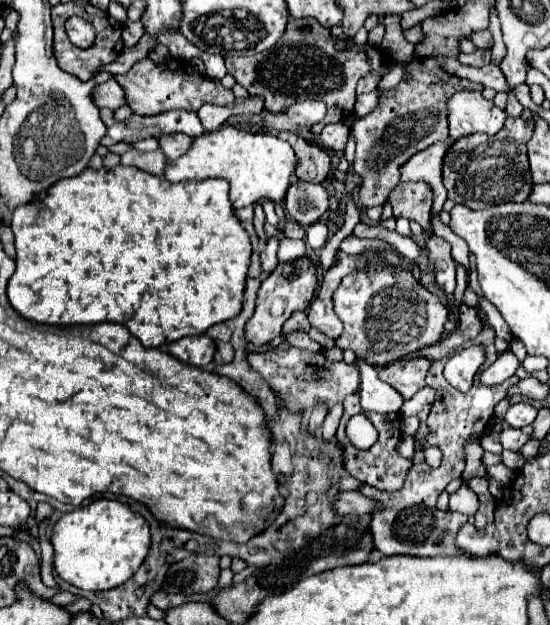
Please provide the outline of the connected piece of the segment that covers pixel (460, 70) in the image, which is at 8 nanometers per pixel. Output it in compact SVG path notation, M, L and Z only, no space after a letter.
M435 55L433 59L439 61L439 65L445 71L451 71L451 75L465 77L465 79L469 79L473 83L481 83L483 87L491 87L495 91L509 91L509 85L505 83L505 77L503 77L499 65L495 65L495 63L489 63L489 65L477 69L477 67L461 65L457 59L447 59L445 55Z

